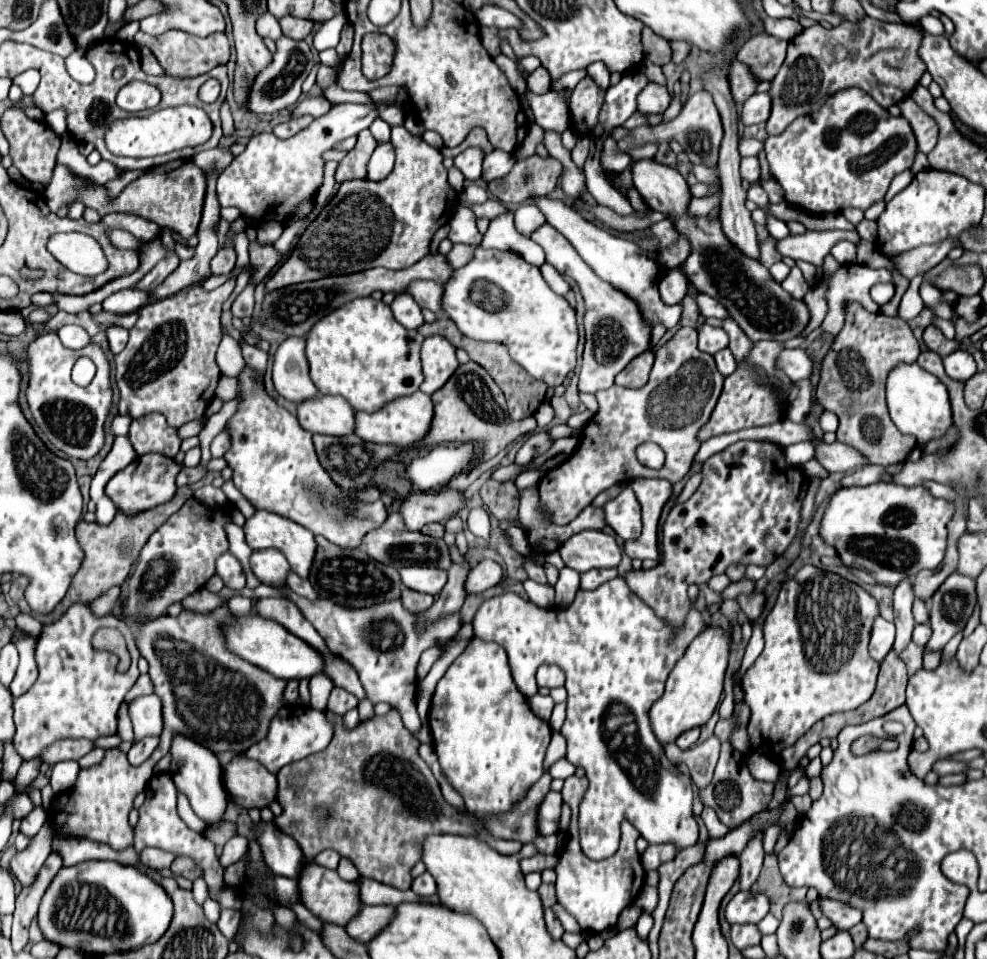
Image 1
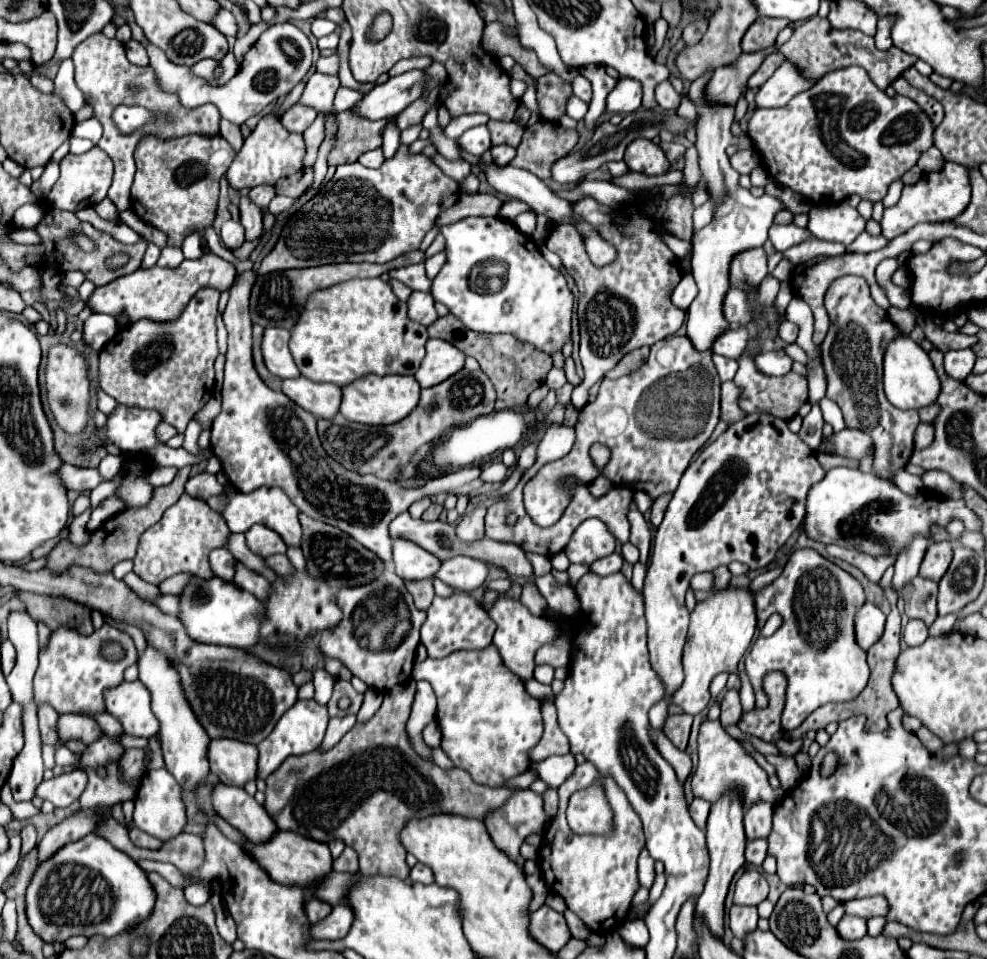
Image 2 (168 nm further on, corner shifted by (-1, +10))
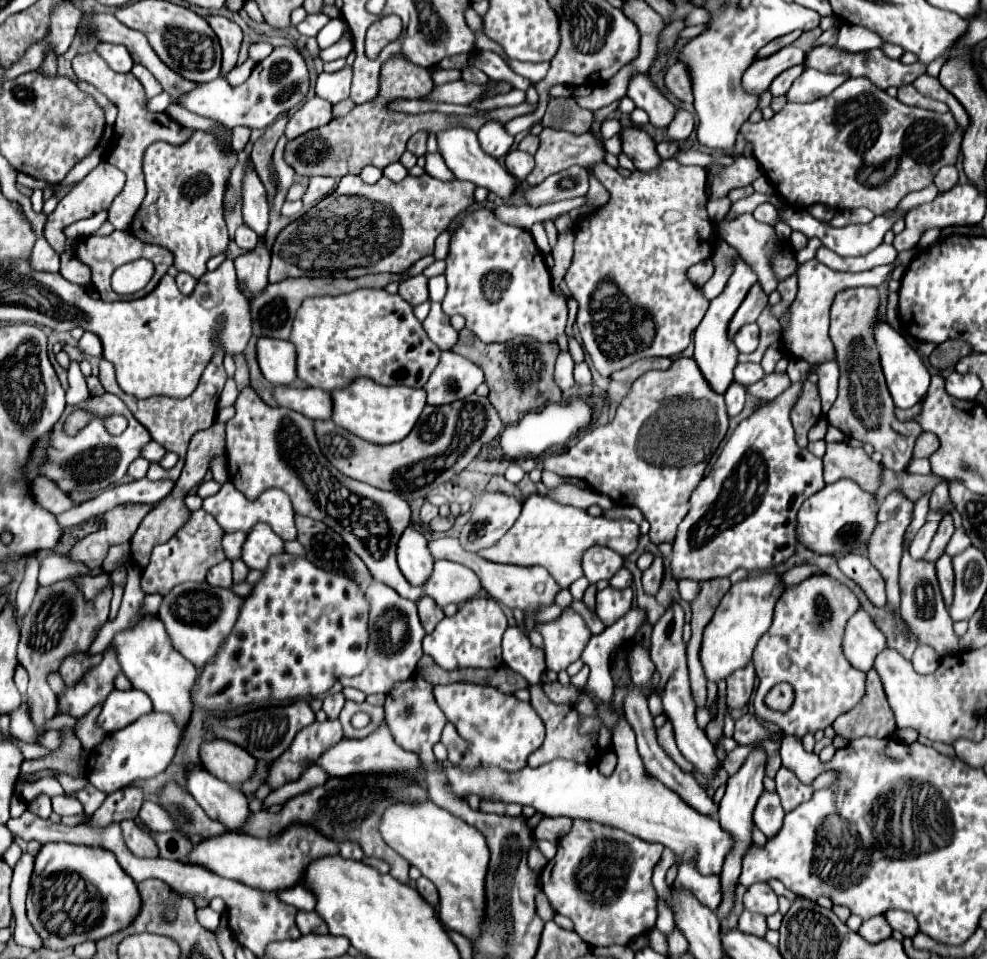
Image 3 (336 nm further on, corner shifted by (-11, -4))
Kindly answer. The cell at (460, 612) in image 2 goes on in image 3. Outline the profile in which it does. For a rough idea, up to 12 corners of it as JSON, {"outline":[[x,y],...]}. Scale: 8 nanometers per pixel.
{"outline":[[477,596],[423,638],[441,668],[497,668],[507,618]]}

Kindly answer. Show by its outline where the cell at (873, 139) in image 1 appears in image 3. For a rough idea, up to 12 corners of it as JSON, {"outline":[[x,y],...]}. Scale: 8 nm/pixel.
{"outline":[[867,78],[741,134],[785,204],[877,216],[955,164]]}

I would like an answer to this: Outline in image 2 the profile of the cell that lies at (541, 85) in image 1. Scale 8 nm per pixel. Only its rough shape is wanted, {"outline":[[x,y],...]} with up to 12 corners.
{"outline":[[557,74],[537,80],[539,110],[547,120],[565,114],[571,85]]}

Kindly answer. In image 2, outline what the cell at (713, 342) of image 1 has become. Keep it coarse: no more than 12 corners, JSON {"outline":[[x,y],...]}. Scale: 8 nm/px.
{"outline":[[727,330],[713,352],[739,360],[747,346],[747,330]]}

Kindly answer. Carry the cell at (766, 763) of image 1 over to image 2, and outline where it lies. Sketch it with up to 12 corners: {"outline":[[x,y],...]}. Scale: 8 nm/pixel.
{"outline":[[765,756],[777,770],[781,788],[789,793],[800,782],[793,758]]}

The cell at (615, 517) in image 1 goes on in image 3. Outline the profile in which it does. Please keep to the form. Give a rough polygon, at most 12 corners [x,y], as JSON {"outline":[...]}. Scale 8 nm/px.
{"outline":[[663,558],[643,572],[645,592],[655,596],[663,578]]}

